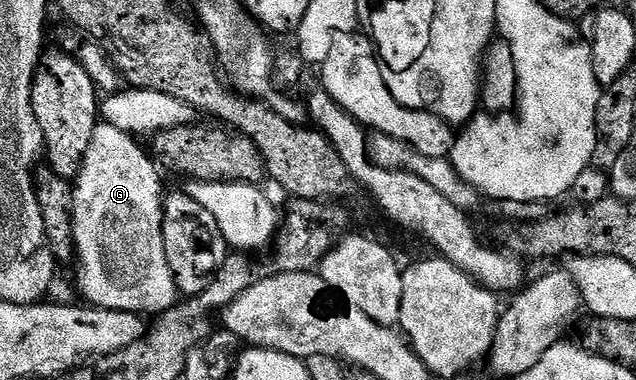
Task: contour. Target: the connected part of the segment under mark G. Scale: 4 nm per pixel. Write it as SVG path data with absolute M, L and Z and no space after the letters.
M106 123L96 124L93 131L93 139L89 143L89 151L83 157L83 164L79 166L79 175L74 178L71 190L71 239L75 257L79 260L79 289L83 292L82 300L96 309L120 309L126 313L162 314L180 300L181 294L173 275L169 271L169 263L165 259L165 247L163 246L163 203L165 192L159 186L159 173L155 170L156 162L149 156L148 150L139 146L140 142L130 133L122 133L117 127Z

